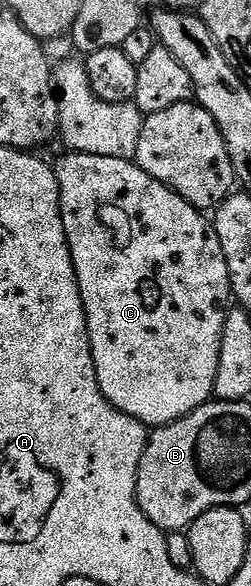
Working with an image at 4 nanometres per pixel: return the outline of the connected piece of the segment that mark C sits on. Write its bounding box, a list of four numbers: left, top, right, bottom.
[53,153,232,428]

